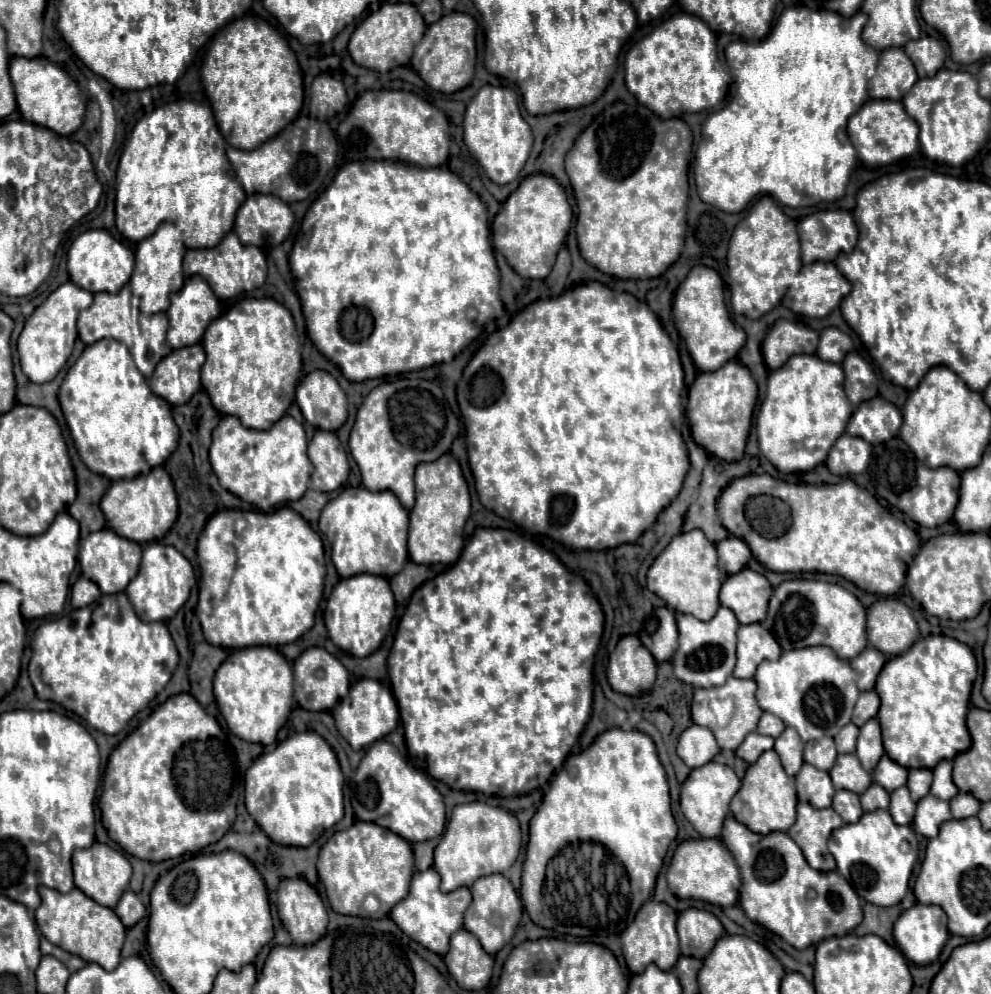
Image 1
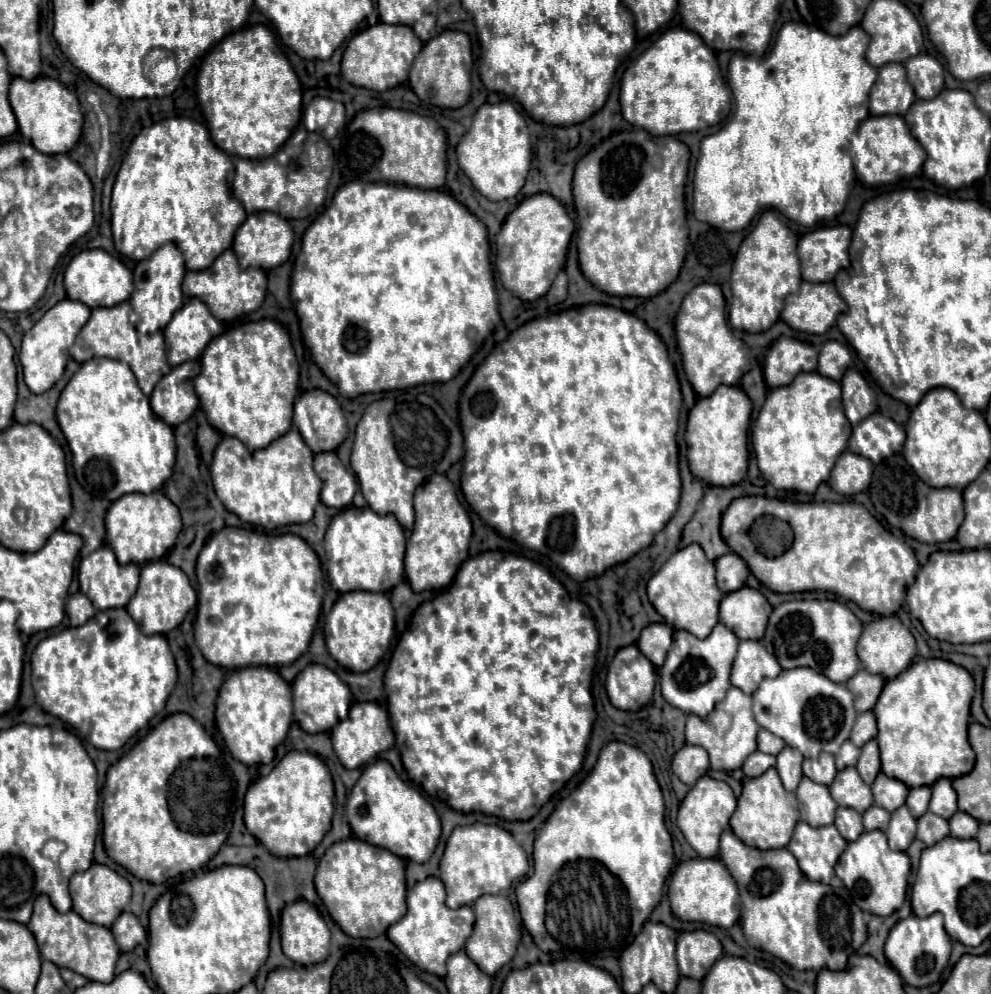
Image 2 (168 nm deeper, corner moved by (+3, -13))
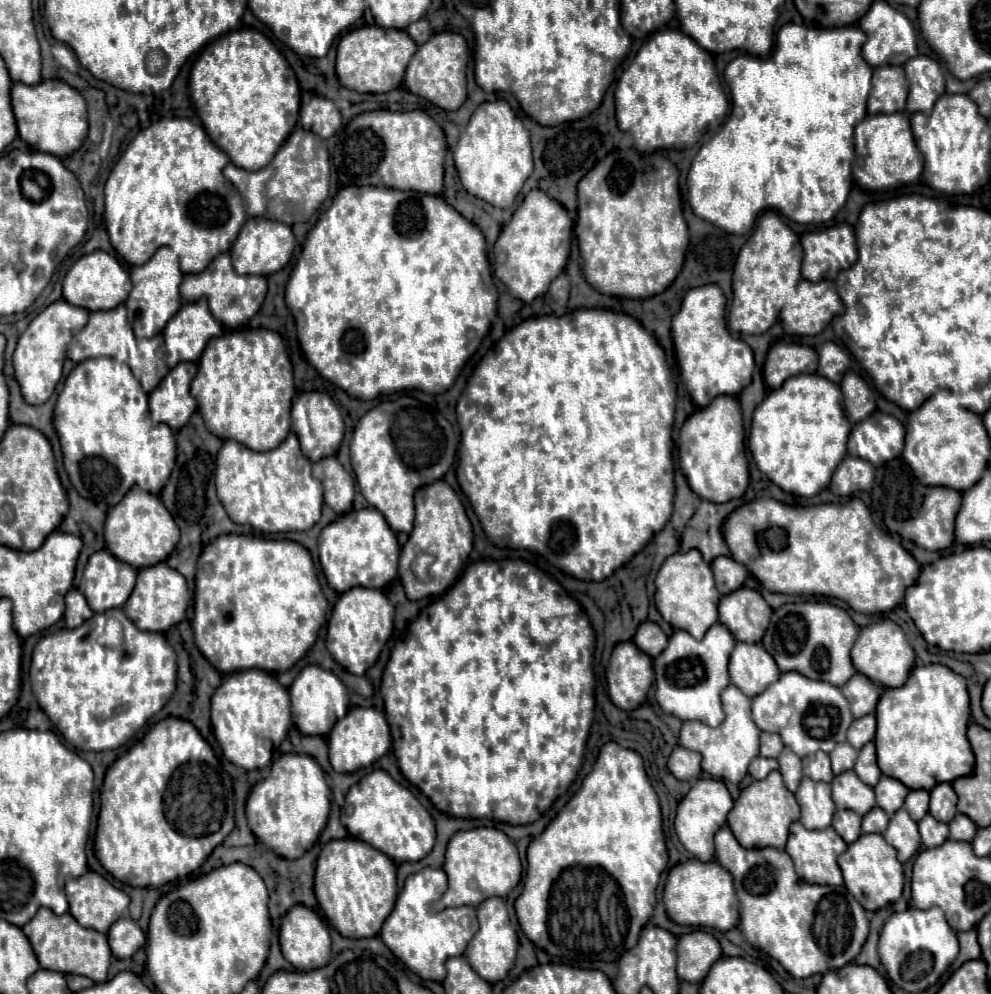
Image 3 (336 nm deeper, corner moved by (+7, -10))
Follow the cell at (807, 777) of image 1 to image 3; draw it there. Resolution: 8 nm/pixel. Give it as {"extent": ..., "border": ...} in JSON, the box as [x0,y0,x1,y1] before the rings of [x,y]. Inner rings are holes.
{"extent":[795,777,835,829],"border":[[[803,777],[795,797],[801,807],[799,821],[807,829],[825,829],[831,825],[835,803],[831,799],[829,783],[817,783],[817,781],[811,781],[809,777]]]}

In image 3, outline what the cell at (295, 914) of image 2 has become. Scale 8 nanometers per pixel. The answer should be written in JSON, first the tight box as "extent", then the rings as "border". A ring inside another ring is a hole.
{"extent":[279,905,331,971],"border":[[[295,905],[287,911],[287,915],[281,919],[281,929],[279,929],[279,945],[283,957],[299,971],[311,971],[327,965],[329,955],[331,955],[331,937],[327,931],[327,925],[323,919],[309,907],[305,905]]]}

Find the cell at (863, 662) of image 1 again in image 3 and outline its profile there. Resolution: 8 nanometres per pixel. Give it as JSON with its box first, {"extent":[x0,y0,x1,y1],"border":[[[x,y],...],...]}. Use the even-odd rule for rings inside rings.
{"extent":[841,673,881,717],"border":[[[855,673],[841,687],[841,691],[851,703],[851,713],[855,717],[861,717],[861,715],[867,715],[867,713],[875,711],[875,705],[877,705],[881,689],[873,681],[867,681],[867,677],[863,677],[863,673]]]}

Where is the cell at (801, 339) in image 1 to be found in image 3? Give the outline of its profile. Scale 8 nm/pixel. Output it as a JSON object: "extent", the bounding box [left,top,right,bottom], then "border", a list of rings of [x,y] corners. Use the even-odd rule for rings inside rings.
{"extent":[763,341,817,389],"border":[[[777,341],[765,359],[763,365],[763,377],[767,387],[779,389],[787,377],[799,375],[799,373],[815,373],[817,369],[817,351],[799,345],[799,343],[785,343]]]}

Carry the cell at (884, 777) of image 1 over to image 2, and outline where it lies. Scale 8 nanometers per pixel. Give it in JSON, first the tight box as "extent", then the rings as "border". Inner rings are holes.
{"extent":[871,772,909,812],"border":[[[883,772],[873,782],[871,790],[873,790],[875,804],[889,812],[895,812],[895,808],[903,806],[907,800],[907,792],[909,792],[909,788],[903,782],[891,780],[889,776],[883,776]]]}

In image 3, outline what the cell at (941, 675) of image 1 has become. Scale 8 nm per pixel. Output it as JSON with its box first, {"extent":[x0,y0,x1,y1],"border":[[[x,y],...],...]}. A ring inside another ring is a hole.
{"extent":[877,665,975,789],"border":[[[919,665],[911,671],[911,677],[901,689],[885,689],[879,697],[877,709],[877,765],[883,775],[893,777],[907,785],[909,789],[933,789],[937,783],[955,781],[957,777],[971,775],[975,765],[975,755],[967,741],[967,725],[969,725],[969,695],[967,685],[961,675],[951,671],[945,665]]]}

